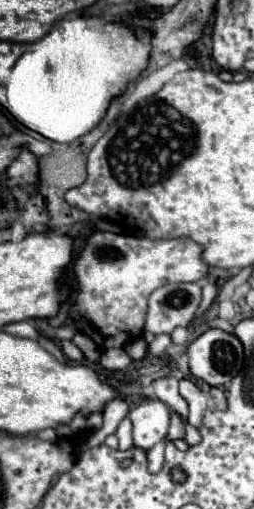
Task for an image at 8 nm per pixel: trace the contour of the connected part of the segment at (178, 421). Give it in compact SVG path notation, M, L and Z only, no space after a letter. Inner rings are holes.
M171 413L171 425L167 437L171 441L185 439L185 425L183 425L183 419L177 413Z

